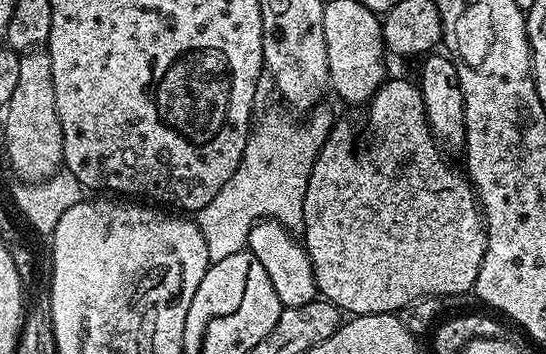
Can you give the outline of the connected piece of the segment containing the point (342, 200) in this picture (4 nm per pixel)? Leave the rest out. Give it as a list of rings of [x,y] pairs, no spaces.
[[[400,77],[385,80],[367,109],[368,142],[360,145],[355,127],[337,120],[310,171],[306,203],[302,203],[302,244],[314,267],[319,296],[345,314],[370,315],[399,314],[406,303],[419,297],[451,299],[455,293],[471,294],[486,255],[488,231],[471,181],[444,162],[445,154],[428,126],[419,84]]]

